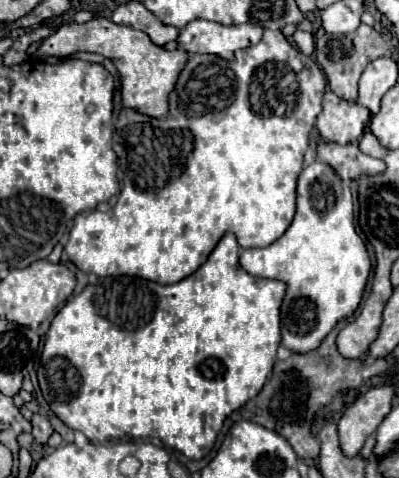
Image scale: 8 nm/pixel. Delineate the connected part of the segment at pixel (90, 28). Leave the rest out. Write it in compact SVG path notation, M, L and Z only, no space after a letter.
M101 16L85 24L63 22L51 36L47 36L41 42L39 52L47 56L69 56L75 52L97 52L107 56L117 66L117 72L121 74L123 106L133 108L151 118L165 118L169 114L169 108L167 108L169 92L173 90L179 78L179 72L183 70L189 58L185 50L177 48L167 52L161 46L153 44L145 32L115 24L113 20L101 18Z

